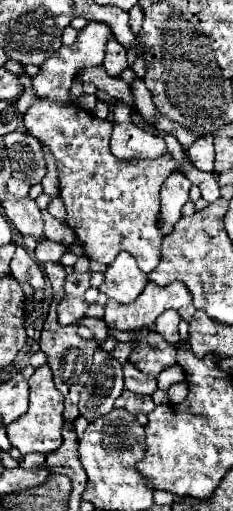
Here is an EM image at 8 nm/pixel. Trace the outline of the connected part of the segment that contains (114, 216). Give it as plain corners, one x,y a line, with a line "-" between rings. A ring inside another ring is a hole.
34,100
24,114
24,128
38,138
56,160
60,198
66,206
66,224
84,244
86,256
100,264
112,264
118,252
130,252
138,268
150,274
160,262
160,244
164,234
158,228
160,188
164,180
178,170
172,154
156,160
118,160
112,156
108,142
112,124
82,110
76,104
56,106
48,100

